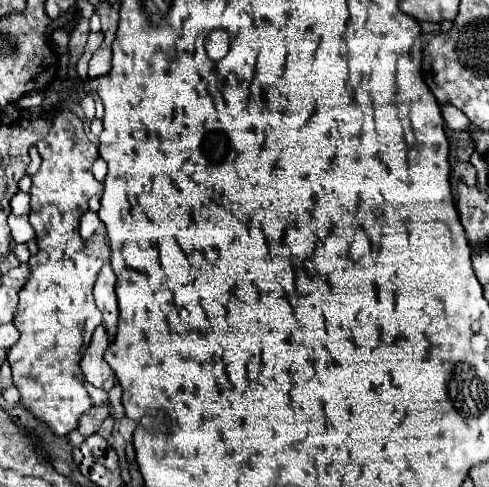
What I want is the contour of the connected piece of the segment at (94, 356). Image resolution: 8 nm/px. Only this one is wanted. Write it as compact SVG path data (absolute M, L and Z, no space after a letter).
M97 327L93 333L93 339L91 339L91 343L81 359L81 371L83 371L85 379L91 385L101 387L105 391L109 391L115 385L115 373L107 365L107 361L103 359L107 347L109 347L107 331L105 331L105 327Z

